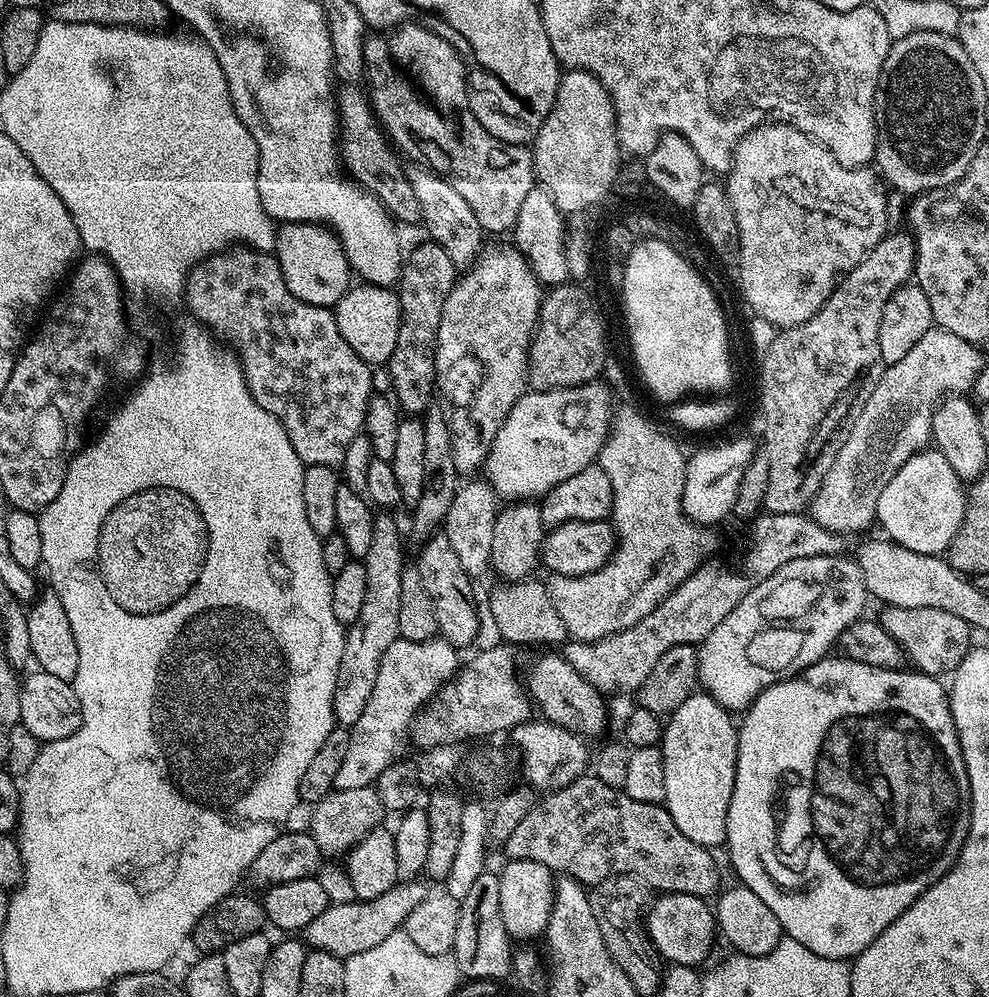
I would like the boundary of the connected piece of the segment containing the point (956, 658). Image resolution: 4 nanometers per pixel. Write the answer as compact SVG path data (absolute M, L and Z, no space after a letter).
M903 606L885 607L885 612L878 616L878 621L885 628L886 634L892 639L893 645L900 648L912 659L911 667L918 672L924 672L928 676L937 678L943 677L943 672L947 674L955 673L956 667L966 658L966 654L973 647L972 628L959 616L959 611L948 611L946 609L907 609Z

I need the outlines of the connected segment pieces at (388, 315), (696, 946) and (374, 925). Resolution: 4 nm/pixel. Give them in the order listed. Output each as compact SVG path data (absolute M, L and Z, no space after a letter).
M360 282L357 288L356 285L349 287L348 291L344 293L344 297L335 304L334 311L338 322L338 330L342 334L342 338L346 338L346 342L350 342L350 350L354 350L354 354L358 354L358 358L362 358L370 366L387 365L390 354L394 354L394 342L398 342L399 295L392 288L383 288L378 284Z
M665 892L657 895L647 909L646 927L657 957L669 965L685 964L691 968L700 966L711 954L712 943L718 940L715 911L705 897L694 894Z
M417 878L396 883L393 888L386 890L386 894L378 894L378 898L329 903L328 908L322 910L322 914L318 914L318 918L314 918L314 922L310 922L310 926L304 928L302 939L309 949L317 952L329 952L341 958L362 954L362 950L371 950L373 946L380 945L385 938L390 938L390 934L403 929L404 920L410 914L410 910L414 910L414 906L418 906L418 902L422 902L430 894L430 888L427 888L427 886L429 887L423 879Z

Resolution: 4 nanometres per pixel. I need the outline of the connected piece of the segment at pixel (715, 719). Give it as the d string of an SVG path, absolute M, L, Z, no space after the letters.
M697 690L690 698L686 698L686 702L682 702L682 706L678 706L678 710L674 710L664 724L662 751L666 770L666 798L663 805L674 818L678 830L682 830L690 842L698 842L709 850L716 850L719 844L721 847L728 838L726 822L730 798L734 794L737 739L738 724L733 713L703 690Z

